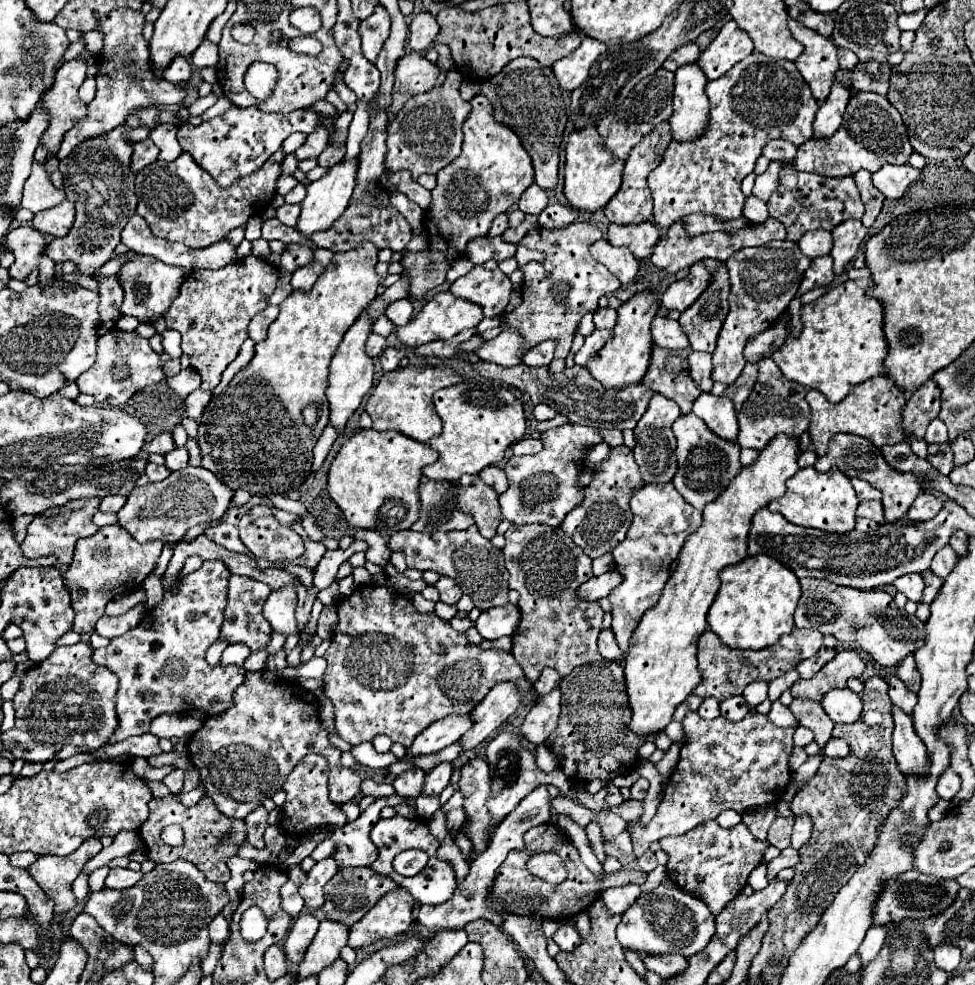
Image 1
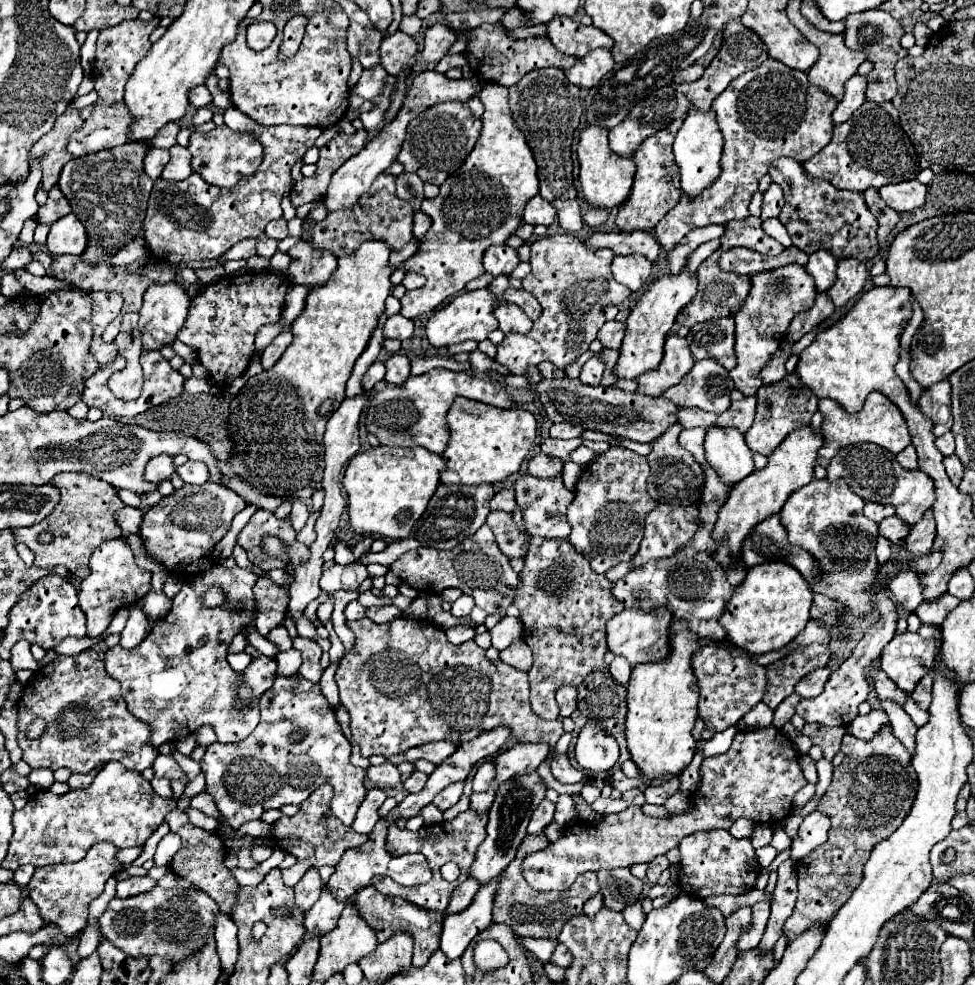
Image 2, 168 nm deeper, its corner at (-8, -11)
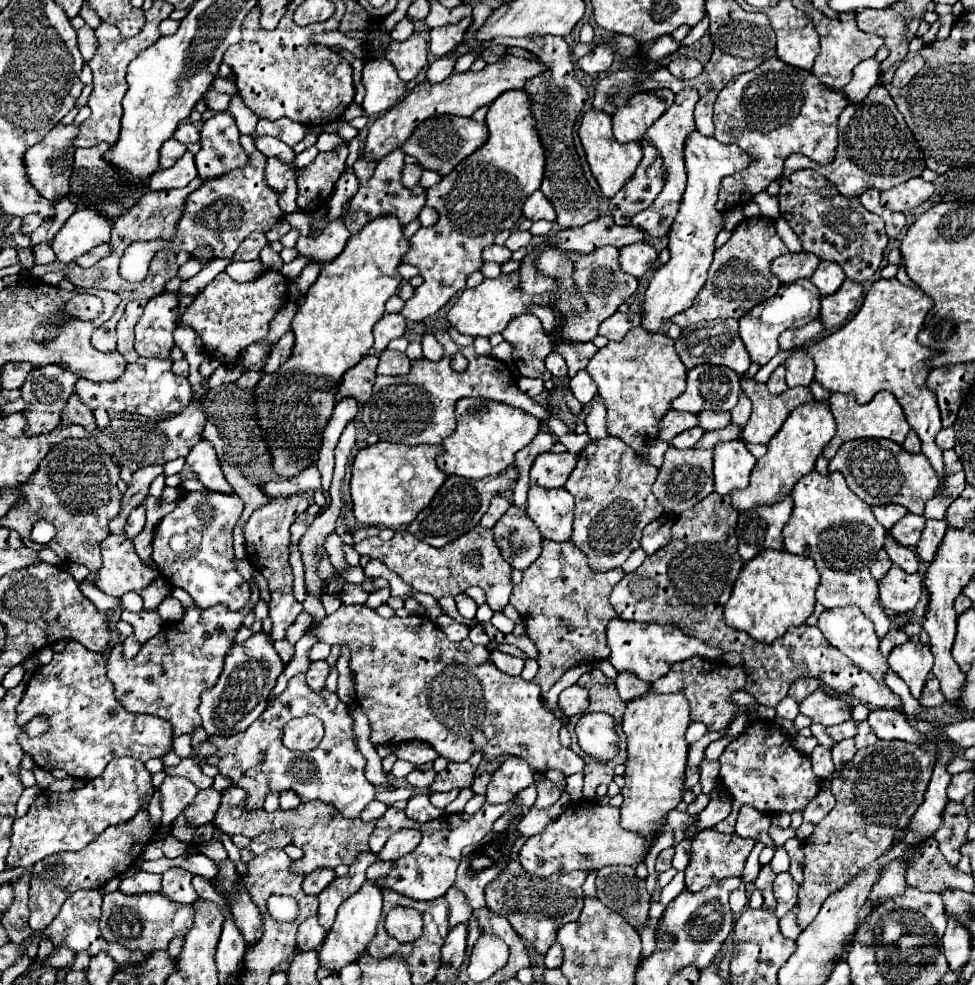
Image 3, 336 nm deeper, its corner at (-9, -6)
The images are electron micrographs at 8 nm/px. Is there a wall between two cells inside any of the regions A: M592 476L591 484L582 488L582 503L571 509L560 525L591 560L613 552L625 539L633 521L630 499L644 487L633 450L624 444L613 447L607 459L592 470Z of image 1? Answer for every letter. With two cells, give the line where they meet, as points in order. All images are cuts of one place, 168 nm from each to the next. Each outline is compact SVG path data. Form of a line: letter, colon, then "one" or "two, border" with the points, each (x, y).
A: one

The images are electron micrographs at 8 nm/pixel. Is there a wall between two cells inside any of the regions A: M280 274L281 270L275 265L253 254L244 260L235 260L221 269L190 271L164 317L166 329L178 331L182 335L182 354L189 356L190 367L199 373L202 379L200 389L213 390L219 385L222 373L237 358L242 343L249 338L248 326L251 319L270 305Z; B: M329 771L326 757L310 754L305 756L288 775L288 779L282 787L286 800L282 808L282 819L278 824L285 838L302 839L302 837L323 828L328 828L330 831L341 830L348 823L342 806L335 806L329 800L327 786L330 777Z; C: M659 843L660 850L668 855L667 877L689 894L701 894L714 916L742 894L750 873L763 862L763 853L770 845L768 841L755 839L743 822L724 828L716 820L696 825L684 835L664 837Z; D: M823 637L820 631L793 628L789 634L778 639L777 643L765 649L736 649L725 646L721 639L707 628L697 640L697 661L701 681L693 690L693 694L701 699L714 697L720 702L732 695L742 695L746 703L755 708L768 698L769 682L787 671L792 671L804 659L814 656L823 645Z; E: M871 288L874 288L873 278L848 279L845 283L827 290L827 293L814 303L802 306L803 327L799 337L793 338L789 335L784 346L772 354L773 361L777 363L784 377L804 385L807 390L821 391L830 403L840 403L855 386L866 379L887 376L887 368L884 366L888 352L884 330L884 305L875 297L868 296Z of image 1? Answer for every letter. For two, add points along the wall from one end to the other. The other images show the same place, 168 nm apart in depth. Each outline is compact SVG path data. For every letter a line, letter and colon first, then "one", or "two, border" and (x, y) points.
A: one
B: one
C: one
D: two, border (768, 682), (762, 679), (753, 680), (742, 691), (742, 694)
E: one

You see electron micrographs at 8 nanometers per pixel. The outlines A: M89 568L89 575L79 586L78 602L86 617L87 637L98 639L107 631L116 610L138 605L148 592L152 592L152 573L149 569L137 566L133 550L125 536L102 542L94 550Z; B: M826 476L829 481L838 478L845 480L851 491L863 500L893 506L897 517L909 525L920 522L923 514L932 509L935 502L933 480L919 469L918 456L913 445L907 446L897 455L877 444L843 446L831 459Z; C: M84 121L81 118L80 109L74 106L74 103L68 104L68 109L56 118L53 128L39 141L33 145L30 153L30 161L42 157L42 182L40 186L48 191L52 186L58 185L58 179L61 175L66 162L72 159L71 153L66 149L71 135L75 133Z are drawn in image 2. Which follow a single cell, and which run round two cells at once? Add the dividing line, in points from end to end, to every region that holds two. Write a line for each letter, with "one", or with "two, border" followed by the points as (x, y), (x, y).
A: one
B: two, border (896, 455), (895, 459), (906, 469), (918, 469)
C: one

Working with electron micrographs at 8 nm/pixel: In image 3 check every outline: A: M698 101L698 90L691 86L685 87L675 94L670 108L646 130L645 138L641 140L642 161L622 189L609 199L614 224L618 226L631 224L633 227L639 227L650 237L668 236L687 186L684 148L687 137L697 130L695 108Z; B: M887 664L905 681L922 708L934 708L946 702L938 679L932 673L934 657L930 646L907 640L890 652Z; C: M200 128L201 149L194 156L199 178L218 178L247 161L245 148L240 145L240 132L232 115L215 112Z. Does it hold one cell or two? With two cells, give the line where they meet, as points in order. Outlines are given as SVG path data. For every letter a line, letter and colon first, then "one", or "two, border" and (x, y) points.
A: two, border (644, 139), (651, 143), (662, 157), (662, 188), (653, 201), (630, 220), (631, 223)
B: two, border (931, 672), (925, 678), (919, 700)
C: one

